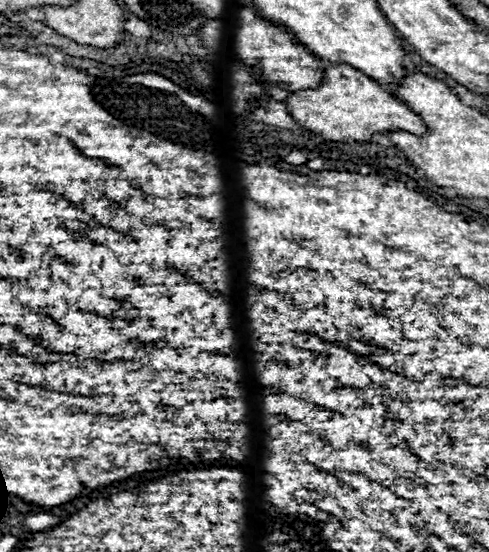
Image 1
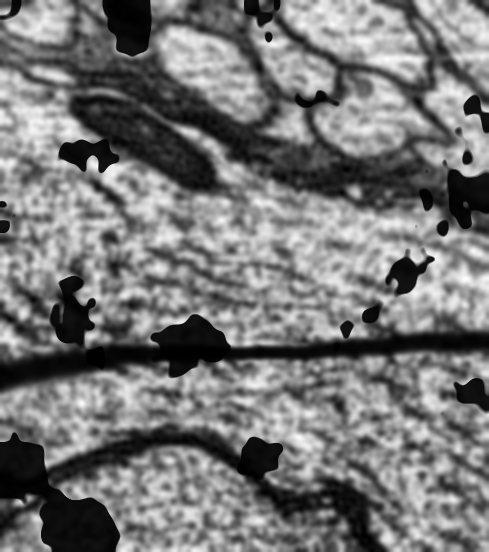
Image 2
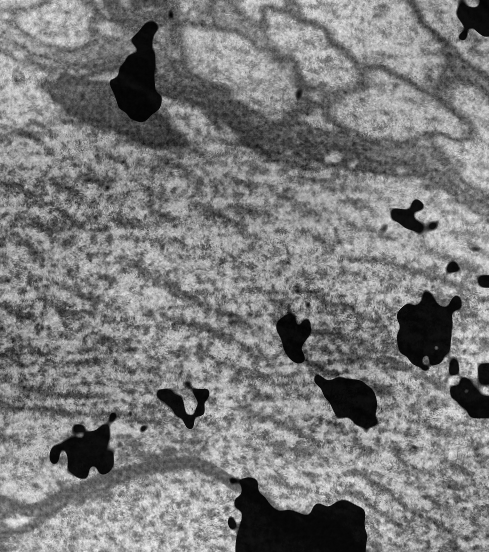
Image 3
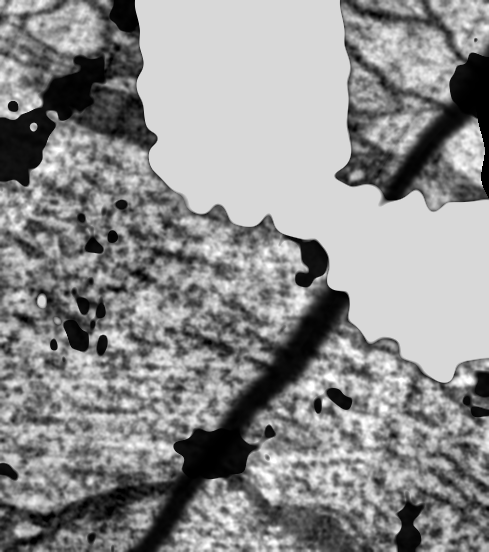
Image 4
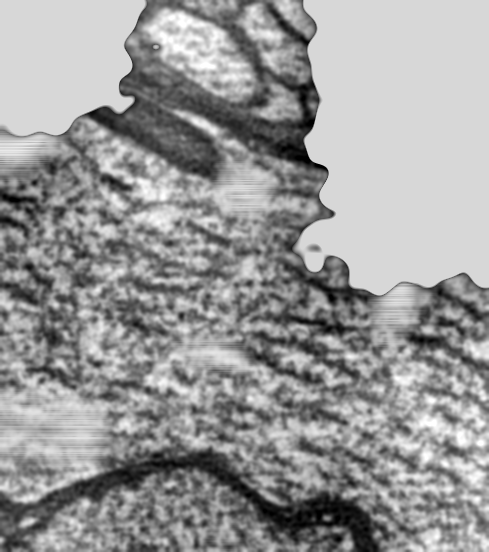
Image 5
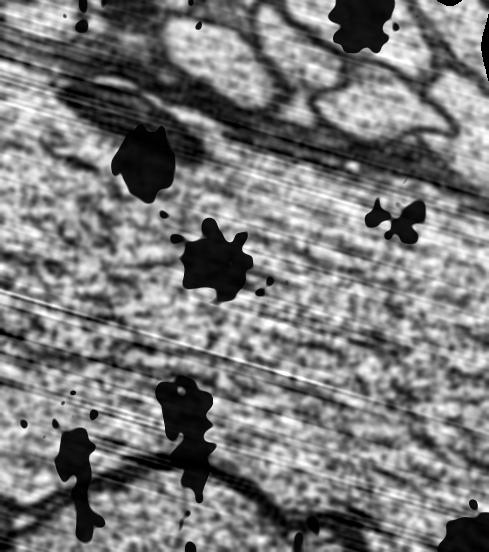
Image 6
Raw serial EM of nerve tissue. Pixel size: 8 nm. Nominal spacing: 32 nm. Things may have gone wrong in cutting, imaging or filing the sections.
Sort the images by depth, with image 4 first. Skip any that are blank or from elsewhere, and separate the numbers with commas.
4, 3, 1, 6, 2, 5

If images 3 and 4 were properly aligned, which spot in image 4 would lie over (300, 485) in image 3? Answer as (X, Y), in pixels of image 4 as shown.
(285, 473)

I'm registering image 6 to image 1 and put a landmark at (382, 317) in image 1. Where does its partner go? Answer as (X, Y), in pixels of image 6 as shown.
(406, 318)

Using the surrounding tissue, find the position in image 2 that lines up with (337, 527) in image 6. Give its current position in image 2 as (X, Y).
(335, 509)

